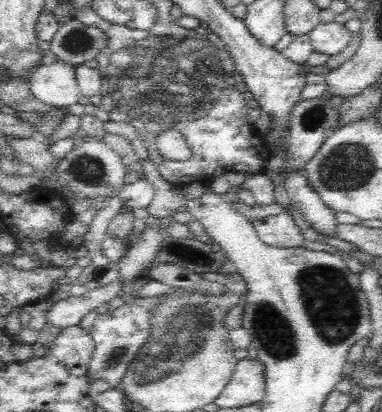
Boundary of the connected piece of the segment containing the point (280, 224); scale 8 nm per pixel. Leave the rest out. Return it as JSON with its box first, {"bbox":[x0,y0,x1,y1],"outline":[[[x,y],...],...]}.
{"bbox":[254,213,301,247],"outline":[[[288,213],[269,216],[254,222],[254,229],[265,244],[276,247],[301,247],[301,229]]]}

